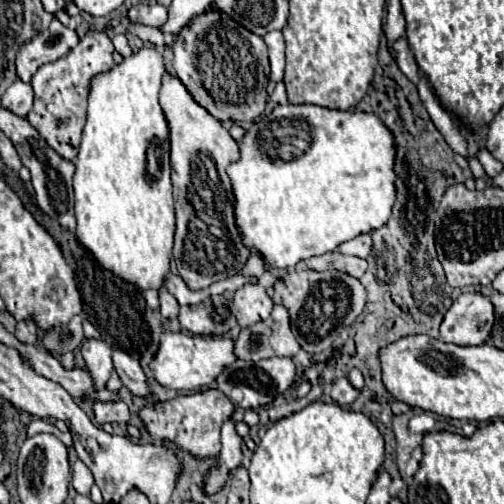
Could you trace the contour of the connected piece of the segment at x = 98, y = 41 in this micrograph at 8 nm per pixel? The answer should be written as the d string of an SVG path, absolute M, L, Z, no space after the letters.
M87 31L87 35L79 41L75 49L71 49L65 57L39 67L37 73L33 75L31 87L35 91L35 103L33 109L27 113L27 121L63 159L75 161L77 157L81 131L85 125L87 91L91 77L111 67L113 67L113 43L109 35L105 31Z

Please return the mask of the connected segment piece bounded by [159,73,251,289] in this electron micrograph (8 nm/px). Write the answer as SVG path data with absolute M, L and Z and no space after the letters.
M173 73L165 75L159 101L171 131L171 179L177 213L173 259L189 289L207 289L215 281L241 273L251 255L235 223L235 197L225 173L227 165L237 161L239 145L215 117L193 101Z

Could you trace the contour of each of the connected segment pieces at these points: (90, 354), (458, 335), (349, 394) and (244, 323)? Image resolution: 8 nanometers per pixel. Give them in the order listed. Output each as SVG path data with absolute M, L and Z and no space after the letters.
M85 339L81 345L81 353L83 353L83 359L85 359L89 373L95 379L95 387L101 389L107 383L109 373L113 369L111 345L105 339Z
M463 293L447 311L439 331L445 343L485 345L493 337L493 303L483 293Z
M339 377L331 385L331 397L339 405L349 405L349 403L353 403L359 397L359 391L353 389L353 385L349 383L347 377Z
M247 283L235 291L235 297L231 301L231 313L237 317L237 323L241 327L249 327L257 321L267 319L271 315L271 309L273 301L265 293L263 285Z

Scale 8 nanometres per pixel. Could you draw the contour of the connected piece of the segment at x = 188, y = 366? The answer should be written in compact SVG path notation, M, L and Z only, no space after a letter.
M165 331L161 335L159 351L151 363L151 371L163 387L193 391L203 385L211 385L221 375L221 369L225 369L225 365L233 365L233 361L237 361L233 345L235 341L227 335L191 335Z

